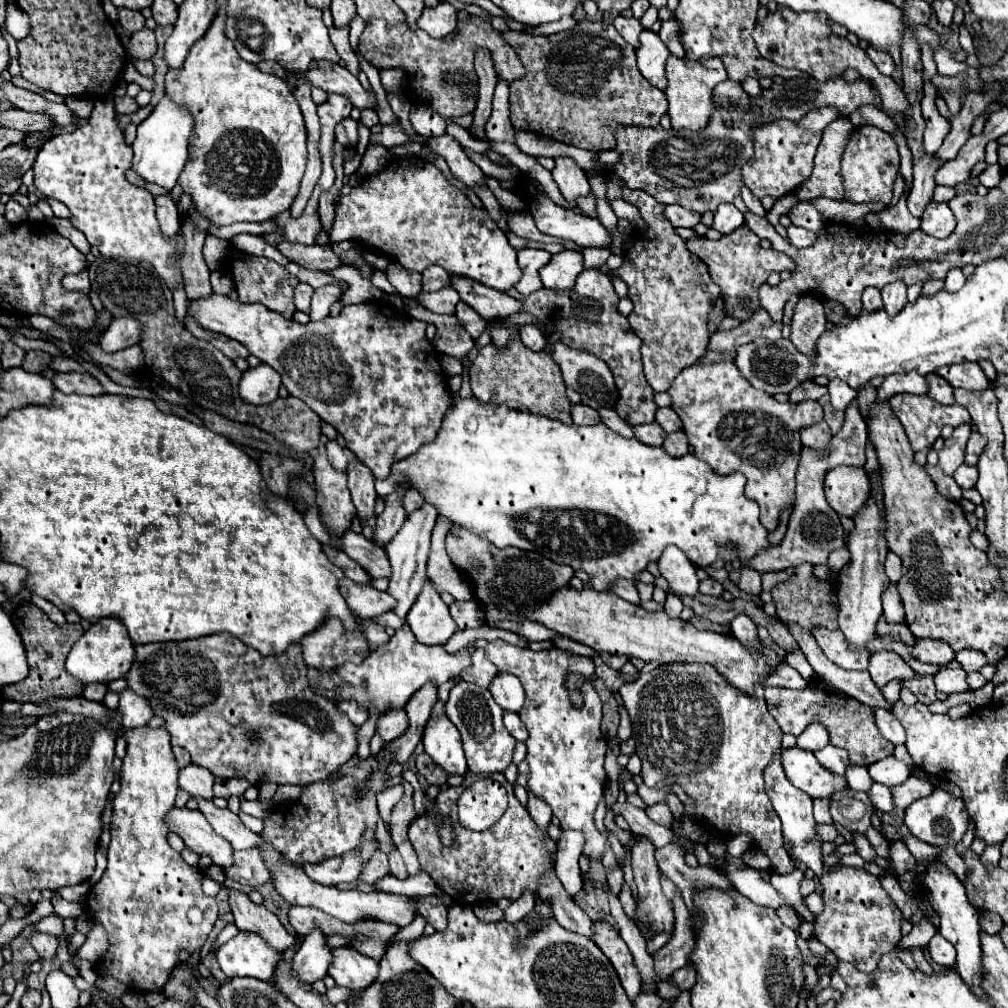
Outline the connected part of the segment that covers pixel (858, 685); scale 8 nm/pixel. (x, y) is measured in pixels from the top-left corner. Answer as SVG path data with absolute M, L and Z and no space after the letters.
M796 624L789 625L789 631L802 649L802 653L806 655L812 669L816 671L816 675L820 679L824 679L824 683L836 687L838 691L844 691L846 695L858 699L864 705L890 709L888 703L884 703L884 697L880 695L878 687L872 683L868 671L846 671L846 669L836 667L822 653L822 649L818 647L818 643L816 643L816 639L812 637L810 631L806 631L806 629Z

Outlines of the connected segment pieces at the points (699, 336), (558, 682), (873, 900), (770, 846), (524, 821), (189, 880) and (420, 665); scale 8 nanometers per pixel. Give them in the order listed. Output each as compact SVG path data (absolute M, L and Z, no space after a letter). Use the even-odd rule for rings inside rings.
M622 187L622 197L638 207L646 231L634 237L632 247L624 253L622 265L612 269L610 275L620 277L628 285L628 297L634 303L628 321L642 339L646 379L654 391L666 391L684 367L706 355L706 345L710 341L708 313L720 299L720 287L712 281L706 263L688 251L686 239L682 239L676 233L676 227L664 217L662 203L646 191L630 187Z
M506 641L488 643L486 657L498 667L500 673L516 675L526 689L526 703L520 709L520 719L530 733L526 741L526 763L530 765L526 789L552 807L552 813L560 819L560 827L564 831L576 829L586 837L584 855L588 855L590 859L602 859L606 853L606 835L600 833L594 823L594 811L604 797L606 785L604 755L608 745L600 731L602 701L592 683L586 681L582 685L584 707L574 709L564 687L564 675L570 671L578 671L586 677L592 677L592 659L556 647L548 651L520 649Z
M840 867L826 871L820 877L824 911L816 915L814 935L824 943L840 961L856 965L860 971L874 971L880 955L890 953L900 941L900 925L904 921L902 911L896 907L888 893L882 889L878 877L864 869Z
M670 663L668 667L656 667L650 673L642 673L636 681L622 685L620 695L626 711L630 713L636 755L642 759L642 779L646 785L680 785L696 805L696 821L712 825L722 835L751 834L753 845L758 843L758 849L770 857L772 871L778 875L798 869L784 847L780 817L772 809L764 787L764 769L776 757L776 753L782 753L782 731L766 709L764 691L756 689L752 695L744 695L732 689L712 667L704 667L700 663Z
M466 773L462 785L448 787L438 793L436 805L434 805L436 817L430 817L428 813L420 815L412 821L408 829L410 843L418 855L422 869L442 887L446 895L452 897L454 903L460 903L460 905L462 903L476 905L480 901L498 901L502 897L518 899L526 887L536 891L536 875L544 871L544 863L548 863L548 859L552 859L556 851L556 843L548 835L540 835L540 831L536 831L532 817L528 815L526 807L520 805L520 801L514 797L514 789L506 781L506 777L502 773L492 773L490 777L506 787L508 799L510 799L506 813L490 829L482 833L474 833L460 827L458 823L456 801L460 797L460 791L464 791L476 779L476 775L472 773ZM442 817L450 821L456 833L456 839L452 845L444 845L440 841L438 831L440 831Z
M140 727L136 731L126 731L128 751L122 759L122 787L114 797L114 817L112 817L112 841L108 847L108 867L102 879L90 889L86 899L86 911L94 923L102 925L108 933L108 951L98 963L98 979L112 977L126 989L138 993L158 993L168 983L172 971L180 965L178 953L184 949L190 955L200 951L206 943L216 919L218 903L202 891L202 871L188 865L178 851L168 843L168 825L164 817L174 807L178 793L178 767L170 747L170 735L160 729Z
M404 625L390 637L388 643L372 651L360 665L344 663L342 667L338 667L338 677L342 683L330 691L322 691L322 695L332 701L356 701L366 711L370 711L372 707L378 713L388 711L388 707L404 709L410 697L428 681L432 681L436 687L452 679L460 681L462 671L468 669L468 659L470 647L464 647L458 653L450 655L448 651L444 651L444 647L428 647L416 641L410 627Z

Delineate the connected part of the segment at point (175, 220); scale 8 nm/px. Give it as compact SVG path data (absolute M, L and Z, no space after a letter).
M156 195L156 217L164 235L176 235L180 229L180 213L170 195Z

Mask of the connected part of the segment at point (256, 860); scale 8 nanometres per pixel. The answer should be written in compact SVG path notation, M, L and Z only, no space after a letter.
M252 847L248 851L236 851L234 853L234 865L224 869L226 877L232 881L238 881L242 885L264 885L272 881L270 869L266 869L266 861L262 857L260 847Z

